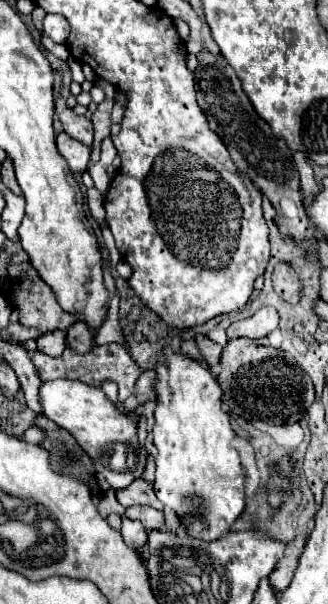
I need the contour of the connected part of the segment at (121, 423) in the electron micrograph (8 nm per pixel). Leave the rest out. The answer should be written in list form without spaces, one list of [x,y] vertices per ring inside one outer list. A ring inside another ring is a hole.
[[[65,378],[51,380],[51,382],[45,382],[41,386],[41,404],[43,404],[43,414],[49,420],[53,420],[57,426],[61,426],[73,434],[77,444],[89,454],[97,472],[107,478],[111,488],[115,488],[115,490],[127,488],[133,480],[137,480],[143,474],[143,468],[147,464],[147,454],[139,446],[137,424],[129,416],[121,414],[117,410],[117,406],[105,396],[105,392],[101,388],[93,388],[93,386],[87,386],[83,382],[65,380]],[[115,444],[125,444],[127,448],[133,448],[133,452],[137,456],[135,472],[113,472],[109,468],[109,458],[113,454]]]

